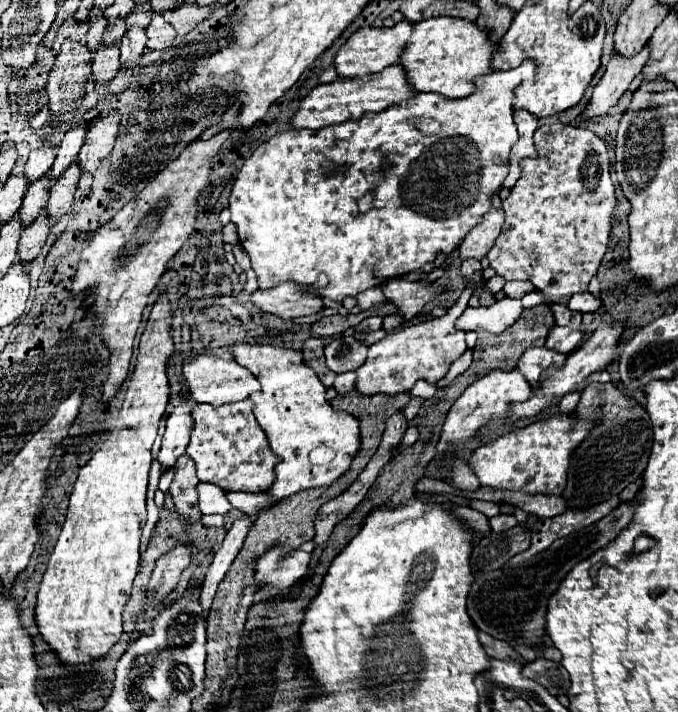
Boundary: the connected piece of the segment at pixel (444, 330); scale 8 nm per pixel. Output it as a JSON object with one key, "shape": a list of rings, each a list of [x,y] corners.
{"shape":[[[479,270],[464,288],[456,304],[448,309],[446,316],[422,320],[422,322],[410,324],[410,326],[402,326],[400,330],[388,332],[386,338],[372,344],[368,348],[366,362],[356,370],[356,374],[358,374],[356,392],[364,394],[364,396],[374,396],[374,394],[396,396],[400,392],[410,392],[418,380],[426,380],[428,384],[436,384],[438,380],[442,380],[448,374],[450,364],[466,352],[464,332],[456,330],[454,322],[467,308],[474,286],[481,278],[482,270]]]}

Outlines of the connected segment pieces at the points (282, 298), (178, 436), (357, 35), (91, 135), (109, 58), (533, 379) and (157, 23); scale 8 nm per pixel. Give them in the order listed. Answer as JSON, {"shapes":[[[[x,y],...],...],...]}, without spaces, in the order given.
{"shapes":[[[[282,282],[270,290],[256,290],[250,302],[262,314],[276,314],[280,318],[298,318],[326,312],[322,298],[316,292],[300,292],[294,282]]],[[[184,398],[182,404],[178,408],[174,408],[174,412],[166,420],[162,448],[156,458],[162,466],[162,472],[174,468],[176,460],[184,454],[184,450],[188,446],[188,438],[192,432],[192,414],[190,414],[192,406],[194,406],[194,402],[190,398]]],[[[398,22],[392,28],[376,28],[376,26],[362,26],[358,28],[338,50],[336,58],[334,58],[334,68],[338,72],[338,76],[342,78],[354,78],[354,76],[366,76],[366,74],[374,74],[374,72],[382,72],[386,66],[390,64],[398,64],[400,62],[400,54],[404,50],[404,46],[410,40],[412,34],[412,22]]],[[[110,110],[106,116],[100,116],[98,122],[88,130],[84,146],[78,156],[80,168],[84,172],[92,174],[100,166],[100,162],[108,156],[118,134],[118,124],[120,124],[120,112]]],[[[102,46],[100,50],[94,52],[94,60],[92,60],[92,72],[94,72],[94,80],[98,84],[108,84],[116,72],[120,70],[120,54],[118,54],[118,46]]],[[[528,348],[518,362],[518,370],[524,374],[524,378],[532,388],[538,388],[546,368],[562,366],[562,362],[566,362],[564,354],[546,348]]],[[[154,14],[152,22],[146,26],[146,36],[148,36],[148,42],[146,46],[150,50],[164,50],[164,48],[170,48],[174,38],[176,38],[176,32],[174,28],[162,18],[162,14]]]]}

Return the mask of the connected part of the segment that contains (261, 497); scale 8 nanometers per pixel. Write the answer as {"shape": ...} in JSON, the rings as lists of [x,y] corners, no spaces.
{"shape":[[[226,492],[228,502],[238,508],[242,514],[254,514],[260,512],[262,508],[270,506],[270,498],[268,494],[260,492],[260,494],[248,494],[248,492]]]}

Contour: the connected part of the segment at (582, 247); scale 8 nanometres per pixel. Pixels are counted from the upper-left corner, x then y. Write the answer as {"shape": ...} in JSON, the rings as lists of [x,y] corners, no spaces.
{"shape":[[[562,122],[542,124],[534,132],[534,142],[538,158],[522,162],[522,176],[510,190],[510,196],[502,202],[506,222],[494,248],[488,252],[490,266],[504,280],[530,280],[536,290],[544,294],[568,296],[586,292],[608,248],[610,220],[616,210],[606,144],[588,128],[574,128]]]}

